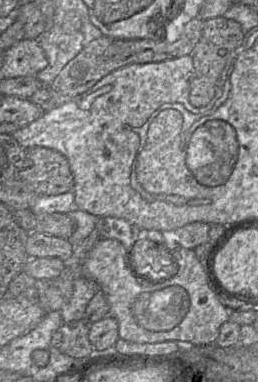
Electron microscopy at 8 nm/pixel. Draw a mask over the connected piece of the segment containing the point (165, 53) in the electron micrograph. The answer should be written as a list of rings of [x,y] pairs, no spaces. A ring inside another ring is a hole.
[[[201,18],[191,20],[186,26],[181,24],[181,32],[171,42],[166,39],[169,35],[166,28],[160,32],[162,39],[118,39],[103,35],[92,40],[64,66],[52,83],[48,85],[56,107],[87,91],[104,76],[125,65],[160,62],[191,54],[200,39],[203,24],[204,20]]]

